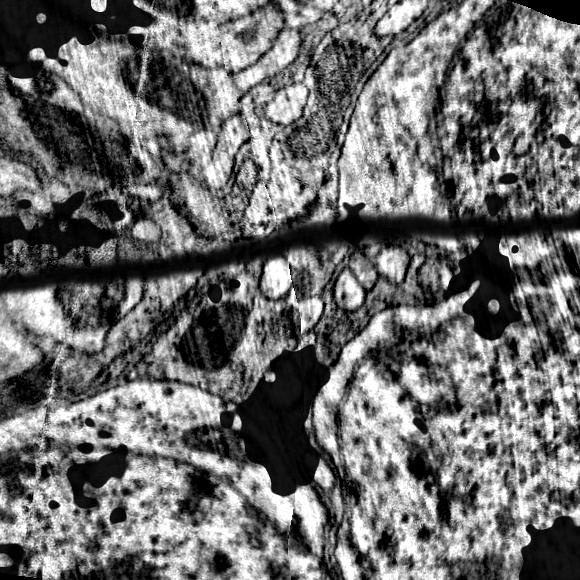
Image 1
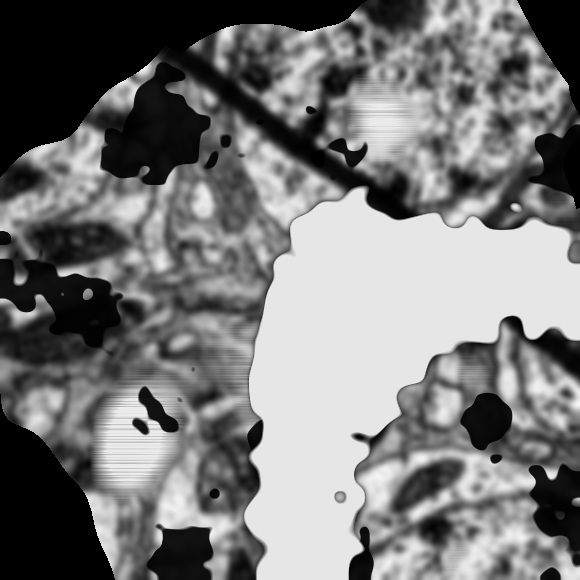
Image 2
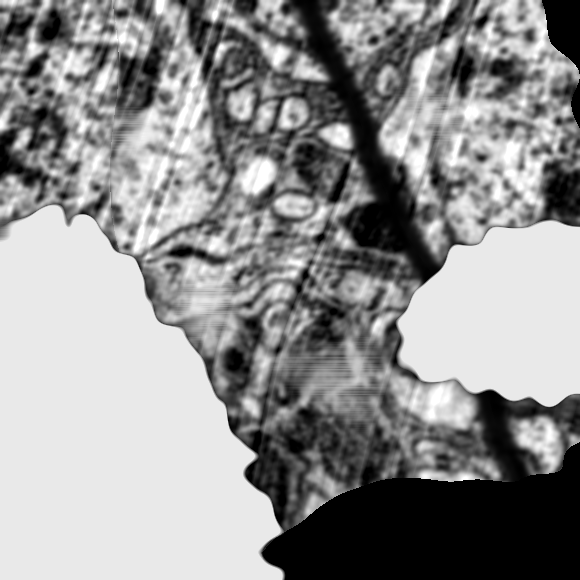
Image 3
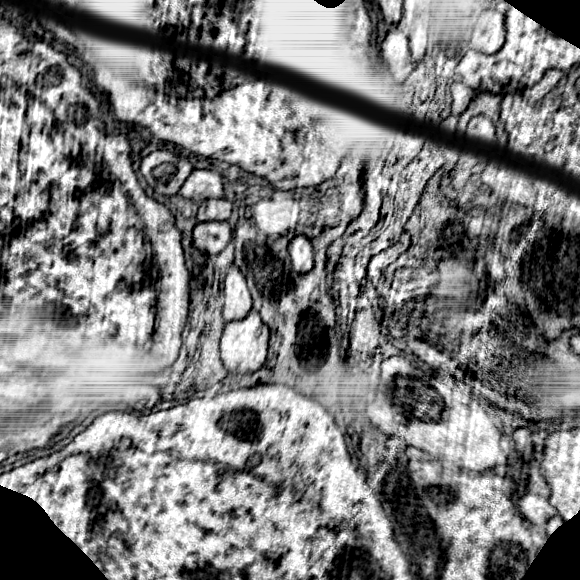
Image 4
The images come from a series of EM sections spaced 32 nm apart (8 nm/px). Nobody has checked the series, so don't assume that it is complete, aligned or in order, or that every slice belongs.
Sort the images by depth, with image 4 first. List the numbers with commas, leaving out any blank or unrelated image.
4, 3, 2, 1

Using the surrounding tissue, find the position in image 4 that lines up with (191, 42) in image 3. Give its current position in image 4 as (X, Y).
(149, 125)

